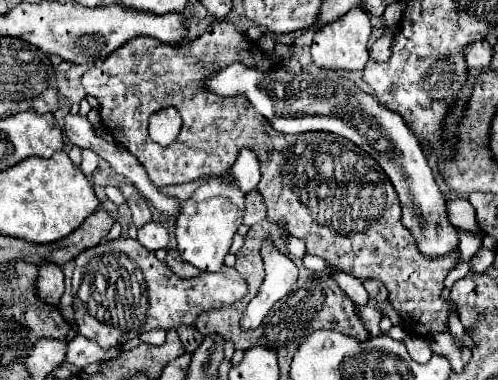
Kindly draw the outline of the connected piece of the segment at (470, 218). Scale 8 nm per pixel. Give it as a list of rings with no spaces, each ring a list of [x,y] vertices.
[[[467,200],[447,202],[447,216],[449,216],[449,222],[455,228],[461,228],[461,230],[467,230],[467,232],[477,232],[479,230],[477,222],[475,222],[473,206]]]

